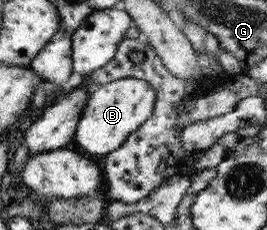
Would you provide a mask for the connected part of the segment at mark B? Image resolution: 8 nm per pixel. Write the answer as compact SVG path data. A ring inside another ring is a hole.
M128 78L97 87L86 107L82 123L79 124L76 141L79 148L90 155L108 155L122 149L127 138L138 132L142 125L154 115L157 90L147 81Z

